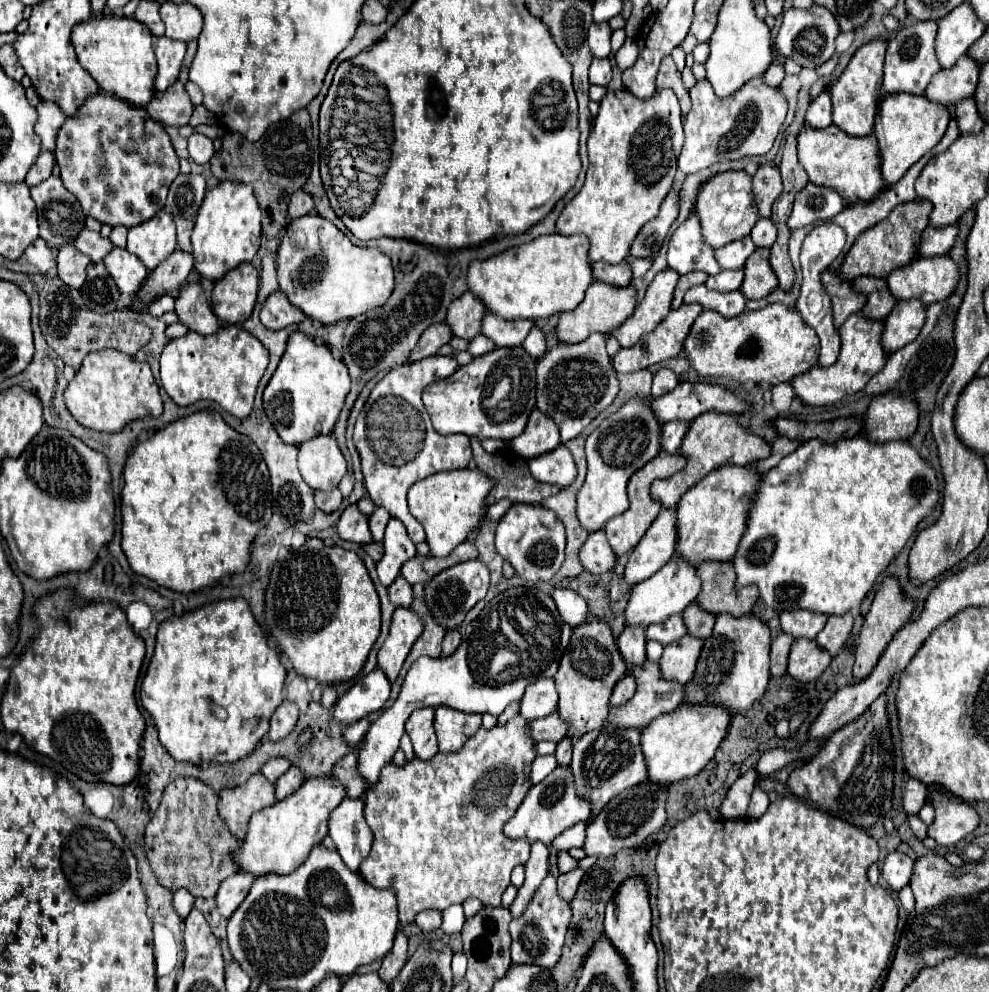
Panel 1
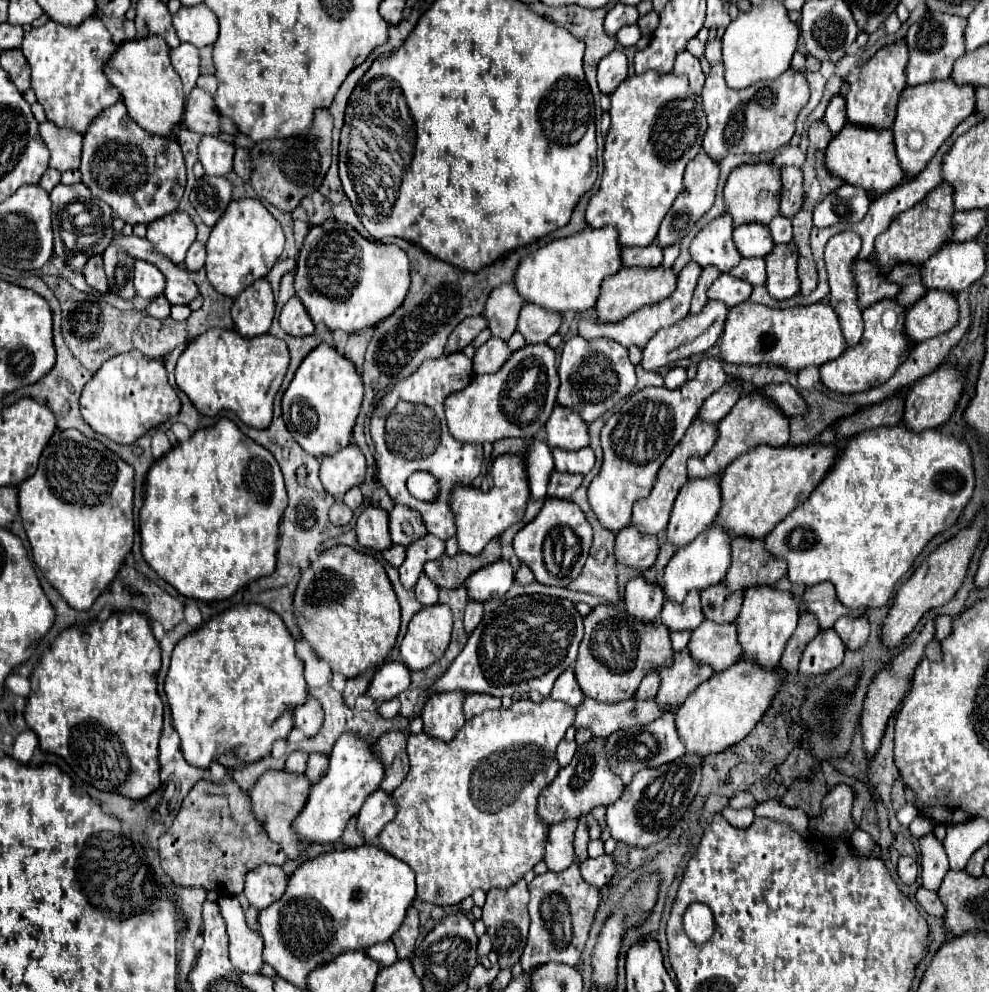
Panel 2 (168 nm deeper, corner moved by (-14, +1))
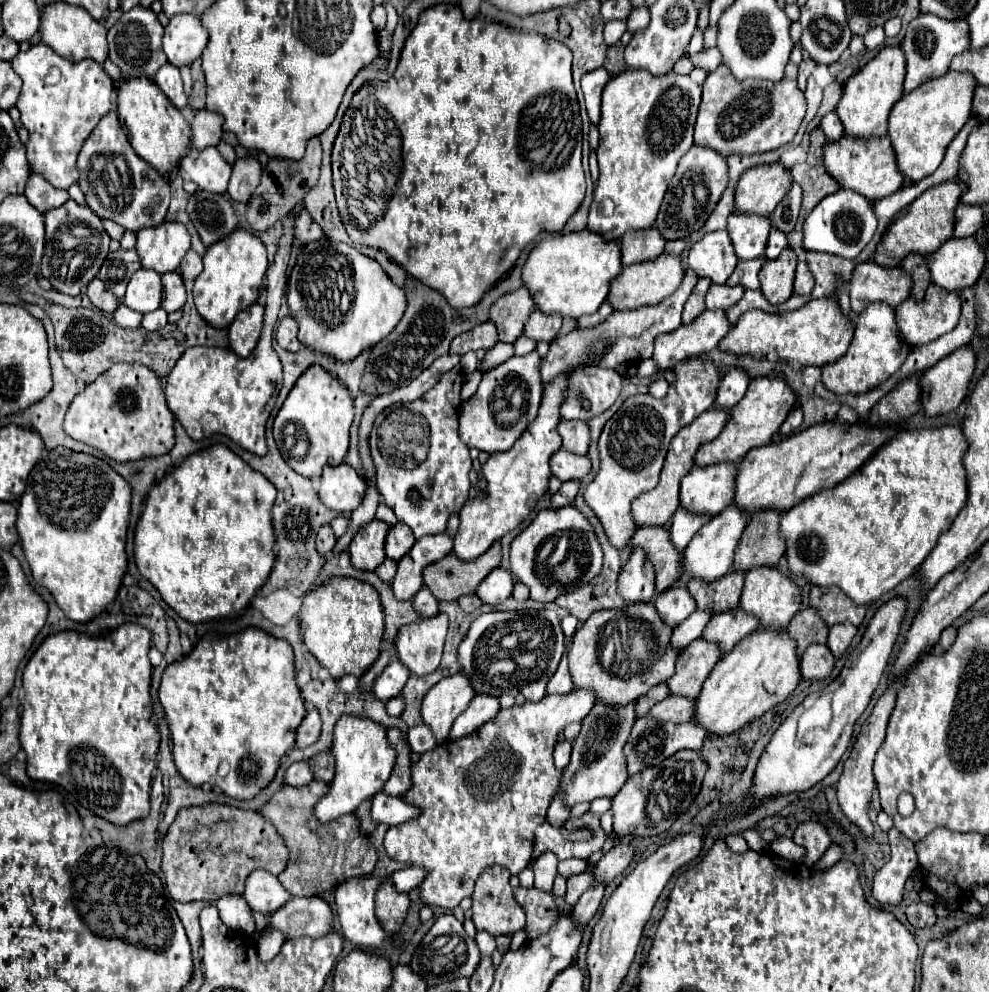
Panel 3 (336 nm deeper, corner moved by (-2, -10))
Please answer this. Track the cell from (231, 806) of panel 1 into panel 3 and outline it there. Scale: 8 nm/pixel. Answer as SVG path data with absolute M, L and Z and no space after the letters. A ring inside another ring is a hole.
M312 782L302 788L284 786L274 794L274 798L260 810L264 818L268 818L276 830L286 840L286 846L290 850L290 862L286 870L278 876L282 886L292 896L314 896L328 892L334 886L340 886L342 882L358 876L372 874L378 854L376 848L370 842L370 836L360 830L360 822L356 814L346 814L346 820L336 818L334 822L328 822L322 826L314 818L314 806L322 794L326 794L326 782Z

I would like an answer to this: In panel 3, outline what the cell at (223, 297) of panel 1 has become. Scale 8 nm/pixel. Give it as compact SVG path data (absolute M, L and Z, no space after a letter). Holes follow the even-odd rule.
M252 304L248 310L242 310L238 318L230 324L228 328L230 348L240 358L246 358L252 354L254 346L260 340L262 324L264 324L264 308L260 304Z

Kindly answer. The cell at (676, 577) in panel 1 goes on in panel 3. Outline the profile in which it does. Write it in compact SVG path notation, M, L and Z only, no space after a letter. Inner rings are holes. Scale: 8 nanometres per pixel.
M732 504L726 510L722 510L722 514L716 514L706 526L702 526L696 532L696 536L690 540L688 548L684 550L684 560L682 560L684 578L702 578L712 582L722 578L726 572L730 572L734 564L734 550L738 548L748 518L750 514L746 510L740 510L736 504Z

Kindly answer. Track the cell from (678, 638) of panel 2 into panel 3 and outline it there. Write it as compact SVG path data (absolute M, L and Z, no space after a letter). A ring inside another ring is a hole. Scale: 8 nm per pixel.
M694 610L694 614L690 614L690 618L686 618L686 622L678 624L672 636L672 646L688 646L690 642L698 640L702 636L702 630L706 628L706 624L710 622L714 614L710 614L710 610Z

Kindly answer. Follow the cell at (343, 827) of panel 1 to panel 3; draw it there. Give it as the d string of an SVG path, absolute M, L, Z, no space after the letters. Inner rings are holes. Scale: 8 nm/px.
M378 792L372 800L372 818L378 824L402 824L410 818L416 818L420 814L418 806L410 806L402 796L390 796L384 792Z

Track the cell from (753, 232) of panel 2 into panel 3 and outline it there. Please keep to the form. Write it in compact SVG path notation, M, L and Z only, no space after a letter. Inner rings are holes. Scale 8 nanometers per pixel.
M730 214L728 218L728 234L736 248L738 260L758 258L766 250L768 234L770 234L770 218L760 214Z

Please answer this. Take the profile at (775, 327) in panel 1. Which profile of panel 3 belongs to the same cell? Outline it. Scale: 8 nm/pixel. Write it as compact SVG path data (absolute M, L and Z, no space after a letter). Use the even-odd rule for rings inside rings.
M824 296L812 298L808 304L792 312L768 314L762 310L750 310L722 338L718 348L732 354L752 354L758 358L776 352L778 358L786 362L798 362L800 366L824 366L846 354L854 338L854 328L854 322L846 326L846 318L842 318L842 310L838 310L838 302Z

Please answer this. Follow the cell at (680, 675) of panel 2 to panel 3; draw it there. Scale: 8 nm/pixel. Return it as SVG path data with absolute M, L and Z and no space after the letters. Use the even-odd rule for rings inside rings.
M702 638L694 640L678 658L676 674L668 680L668 688L672 694L696 698L702 690L704 680L722 658L718 644L706 642Z

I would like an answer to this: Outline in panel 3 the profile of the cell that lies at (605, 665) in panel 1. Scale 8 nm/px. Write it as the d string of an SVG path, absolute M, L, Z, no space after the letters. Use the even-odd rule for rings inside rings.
M642 602L626 606L622 610L600 610L594 612L574 634L568 662L570 674L576 688L592 688L598 694L598 702L624 706L646 694L652 686L666 682L674 676L674 664L680 650L670 646L672 626L666 626L658 618L652 602Z

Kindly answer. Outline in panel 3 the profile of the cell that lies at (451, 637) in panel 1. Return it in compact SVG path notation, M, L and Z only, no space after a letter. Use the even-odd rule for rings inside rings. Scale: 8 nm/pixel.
M476 594L462 596L458 602L460 602L460 606L462 606L462 610L464 610L466 614L472 614L472 612L476 612L476 610L482 606L482 600L480 600Z

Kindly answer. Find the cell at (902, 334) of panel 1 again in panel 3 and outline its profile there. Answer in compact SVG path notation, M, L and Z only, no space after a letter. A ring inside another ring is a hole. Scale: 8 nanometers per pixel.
M934 284L928 286L926 296L924 296L922 302L914 302L910 298L910 300L902 302L896 308L896 322L900 326L900 332L902 332L904 340L910 346L932 342L932 340L940 338L942 334L954 330L954 326L958 324L958 318L960 318L960 298L958 298L958 292L942 290L942 286L934 286Z

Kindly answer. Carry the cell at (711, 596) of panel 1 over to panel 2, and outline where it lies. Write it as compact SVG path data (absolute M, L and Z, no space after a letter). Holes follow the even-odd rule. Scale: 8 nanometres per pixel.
M738 537L732 541L732 563L730 563L730 569L724 579L724 585L730 591L746 591L746 589L758 587L758 585L772 587L784 575L786 575L786 561L784 559L770 559L770 555L764 551L764 541L744 539L744 537Z

